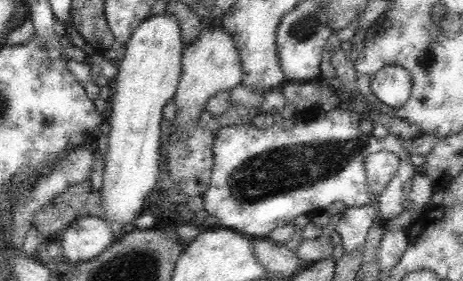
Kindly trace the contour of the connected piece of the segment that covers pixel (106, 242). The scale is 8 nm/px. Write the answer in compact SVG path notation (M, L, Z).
M79 216L71 226L56 238L62 243L67 261L87 261L97 257L115 240L112 227L98 217Z

